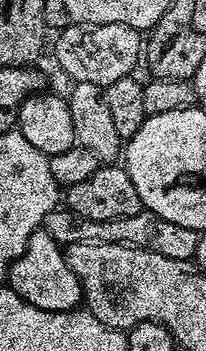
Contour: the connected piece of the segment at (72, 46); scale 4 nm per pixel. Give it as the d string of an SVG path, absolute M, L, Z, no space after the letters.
M69 23L67 28L59 29L56 40L56 64L69 76L69 81L81 84L94 82L107 86L118 82L118 78L126 78L137 70L136 63L142 60L142 36L139 31L125 24L77 24Z

